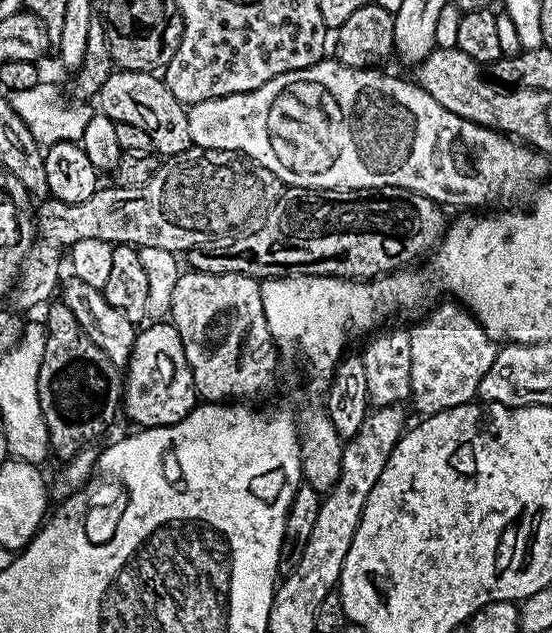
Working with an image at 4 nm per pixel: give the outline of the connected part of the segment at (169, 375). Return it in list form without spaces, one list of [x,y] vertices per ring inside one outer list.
[[[152,321],[143,330],[136,336],[132,356],[128,359],[126,374],[122,379],[122,411],[140,429],[173,427],[198,405],[190,365],[182,349],[182,337],[178,337],[178,329],[171,321]]]

